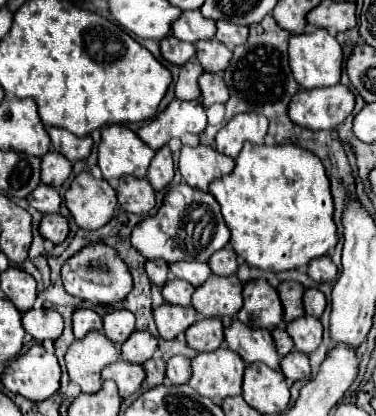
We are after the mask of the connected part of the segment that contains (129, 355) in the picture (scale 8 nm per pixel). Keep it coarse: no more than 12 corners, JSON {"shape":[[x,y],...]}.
{"shape":[[134,331],[122,359],[142,365],[158,347],[148,331]]}

